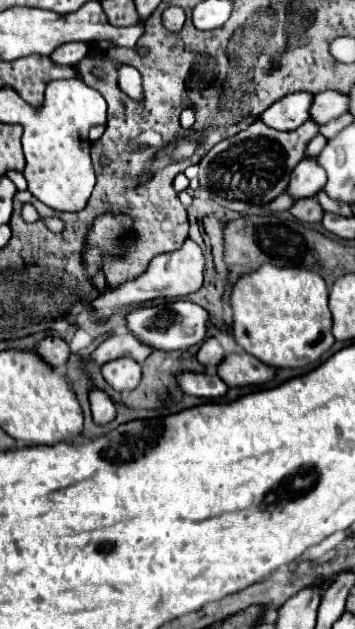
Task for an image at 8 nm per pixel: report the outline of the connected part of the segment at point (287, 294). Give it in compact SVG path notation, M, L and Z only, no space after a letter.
M264 263L252 273L240 275L234 283L230 293L230 307L232 307L232 335L236 337L238 345L258 357L262 363L272 367L304 367L316 359L320 359L334 343L332 335L332 313L328 307L330 289L324 277L318 271L310 271L302 265L278 267L272 263Z

